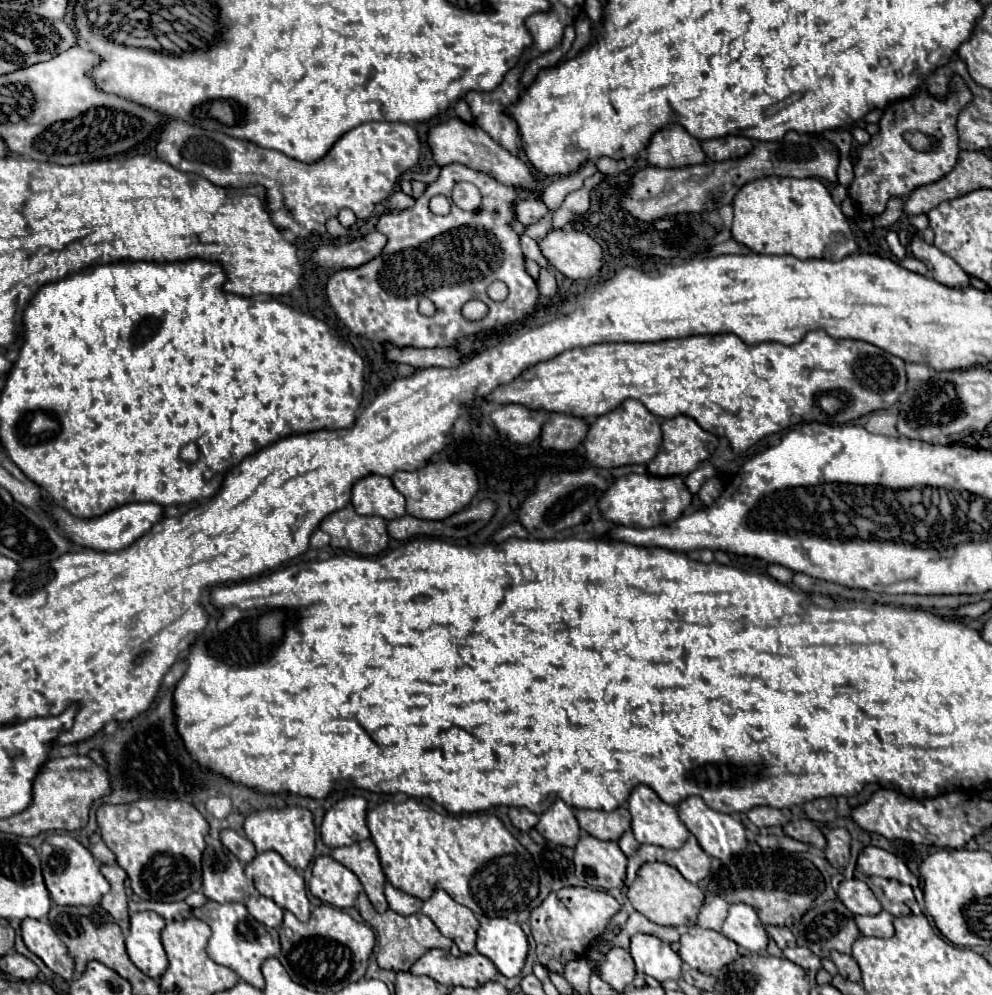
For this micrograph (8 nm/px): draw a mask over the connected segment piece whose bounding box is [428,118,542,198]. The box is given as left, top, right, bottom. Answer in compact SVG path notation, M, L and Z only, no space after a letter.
M458 118L442 122L442 124L438 124L438 126L434 126L430 130L428 144L432 148L432 154L434 154L434 160L436 160L438 166L446 166L446 164L458 162L458 164L464 164L464 166L468 166L472 170L478 170L478 172L484 172L484 174L492 176L494 180L498 180L498 182L502 182L506 186L514 186L514 188L522 188L522 190L528 190L528 192L536 192L538 198L542 196L542 186L534 178L530 166L526 162L522 162L518 156L514 156L508 150L504 150L500 144L496 144L476 124L468 124L468 122L462 122Z

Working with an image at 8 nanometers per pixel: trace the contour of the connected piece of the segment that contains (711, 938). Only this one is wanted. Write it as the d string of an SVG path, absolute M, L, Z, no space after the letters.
M692 924L682 930L678 954L690 968L710 974L736 960L736 944L720 932L704 930L698 924Z

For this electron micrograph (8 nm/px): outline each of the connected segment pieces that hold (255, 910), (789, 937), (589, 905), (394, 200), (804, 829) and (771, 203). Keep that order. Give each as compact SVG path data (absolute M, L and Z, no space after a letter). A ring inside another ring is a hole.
M252 894L246 900L246 908L258 922L262 922L262 924L266 924L270 928L278 928L282 924L282 908L272 898Z
M766 926L766 932L770 938L776 940L778 948L782 948L782 950L788 946L796 946L796 938L790 932L790 928L786 928L786 926Z
M562 888L558 892L552 892L530 914L530 928L536 940L538 962L546 966L548 972L562 974L566 962L586 956L594 938L606 930L606 926L610 924L610 918L618 910L620 910L620 904L604 890Z
M394 192L388 200L388 210L406 210L406 208L412 208L414 206L414 198L406 196L404 192Z
M804 818L804 820L792 820L792 822L786 824L782 830L784 830L786 836L790 836L790 838L794 838L794 840L812 844L812 846L816 846L816 848L824 848L824 846L826 846L826 838L824 838L822 832L818 830L818 826L814 826L808 818Z
M766 176L756 178L748 184L744 184L732 202L734 208L734 224L732 224L732 236L748 246L752 252L758 254L792 254L796 258L808 260L808 258L826 258L826 260L842 260L844 256L858 250L852 230L848 226L846 216L842 214L840 206L834 204L828 188L824 182L816 178L782 178L782 176Z

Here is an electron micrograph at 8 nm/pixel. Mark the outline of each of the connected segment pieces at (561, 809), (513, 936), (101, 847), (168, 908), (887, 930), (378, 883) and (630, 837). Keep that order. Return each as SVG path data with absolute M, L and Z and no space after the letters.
M556 800L542 816L536 830L550 842L574 848L580 840L580 826L574 810L562 800Z
M480 918L476 950L494 962L496 970L506 976L518 976L528 954L526 934L518 924L506 918Z
M92 834L90 836L90 852L92 852L92 856L96 858L96 860L100 860L102 864L110 864L110 866L116 866L116 858L114 858L114 854L108 850L108 846L104 844L104 840L102 840L102 836L100 834Z
M142 900L136 906L138 910L154 910L160 914L166 922L172 920L186 920L192 914L192 908L186 902L152 902L152 900Z
M882 910L876 916L856 916L856 924L864 936L878 936L878 938L890 938L894 934L894 916L886 910Z
M362 840L346 848L332 848L332 858L344 864L348 870L352 870L358 876L358 880L364 886L364 892L368 894L372 906L378 912L384 912L388 908L386 896L384 896L386 876L382 872L378 850L372 840Z
M628 830L620 840L618 840L618 844L620 844L620 848L622 848L622 852L626 854L626 856L632 856L636 850L638 850L638 840L634 838L634 834Z

